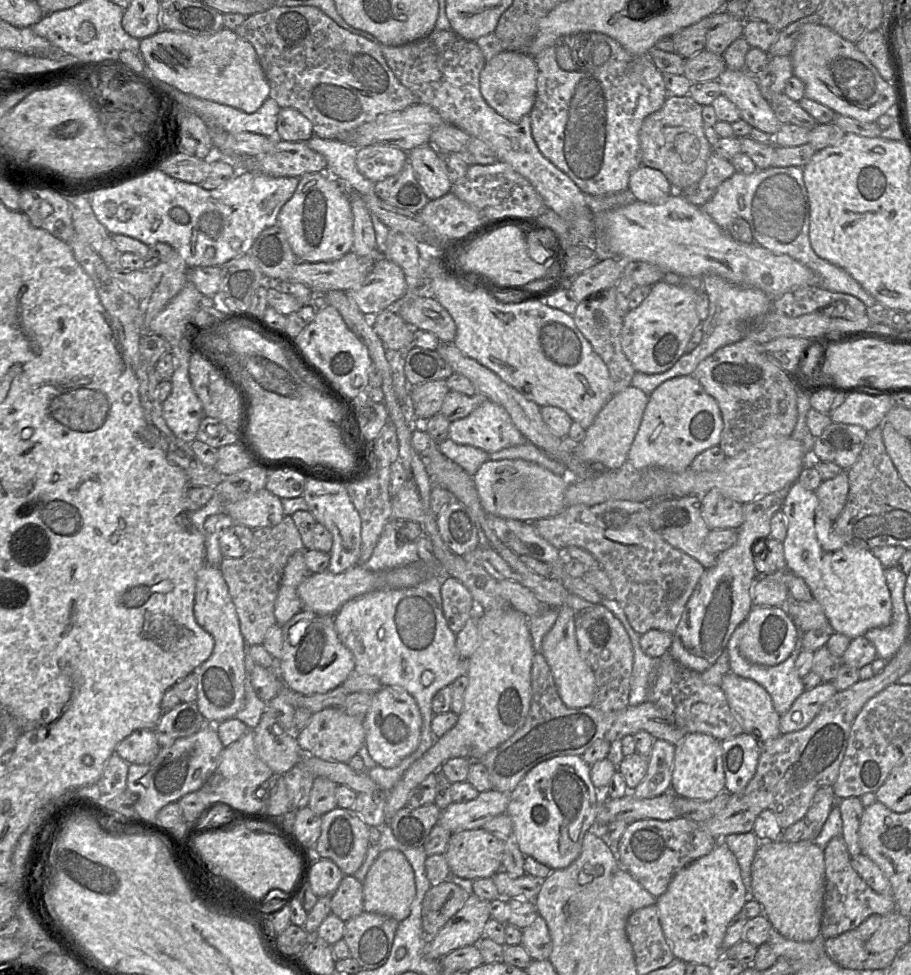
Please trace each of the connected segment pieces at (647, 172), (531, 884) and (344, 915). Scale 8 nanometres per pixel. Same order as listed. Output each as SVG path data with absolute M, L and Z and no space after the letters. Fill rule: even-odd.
M643 165L631 173L628 189L637 201L648 204L660 203L675 191L661 171Z
M503 869L497 871L492 879L500 897L505 899L522 898L533 901L538 895L544 880L526 873L519 878L511 878Z
M344 876L331 895L331 912L347 922L363 911L363 884L354 876Z

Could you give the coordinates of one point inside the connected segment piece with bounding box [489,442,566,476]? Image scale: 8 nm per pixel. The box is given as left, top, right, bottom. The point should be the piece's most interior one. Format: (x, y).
(530, 452)

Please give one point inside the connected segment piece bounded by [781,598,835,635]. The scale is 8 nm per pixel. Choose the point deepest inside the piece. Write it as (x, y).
(809, 615)

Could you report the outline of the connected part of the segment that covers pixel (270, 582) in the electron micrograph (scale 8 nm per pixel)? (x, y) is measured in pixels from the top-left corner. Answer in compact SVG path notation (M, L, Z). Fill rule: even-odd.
M284 516L274 527L254 529L251 546L242 557L222 559L219 568L228 586L246 645L263 646L266 632L277 625L274 608L285 566L293 554L305 550L291 516Z

